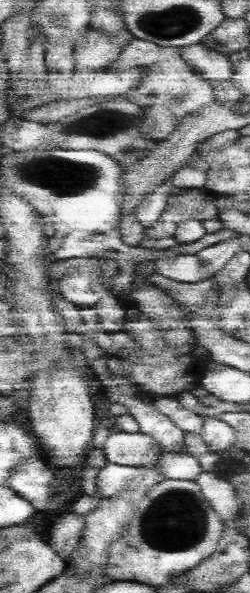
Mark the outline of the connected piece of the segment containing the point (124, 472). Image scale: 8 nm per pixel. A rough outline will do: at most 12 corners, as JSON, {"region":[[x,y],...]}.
{"region":[[104,461],[97,474],[97,494],[112,497],[140,478],[139,466]]}

